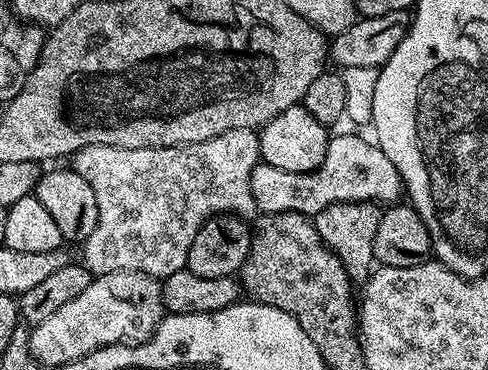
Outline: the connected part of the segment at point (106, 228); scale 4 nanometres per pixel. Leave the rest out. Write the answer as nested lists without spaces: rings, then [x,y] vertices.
[[[236,129],[235,131],[227,131],[223,135],[215,135],[215,139],[207,139],[203,143],[195,143],[194,145],[176,145],[162,149],[120,149],[106,145],[88,145],[72,154],[71,167],[79,175],[83,175],[83,179],[87,179],[87,184],[91,187],[92,194],[95,195],[95,207],[99,209],[99,219],[95,223],[95,231],[91,231],[89,238],[83,242],[85,268],[94,275],[127,271],[128,273],[142,273],[148,277],[164,279],[175,275],[175,271],[186,268],[191,239],[195,239],[199,227],[203,227],[203,223],[208,217],[216,217],[218,213],[232,213],[242,219],[256,218],[259,210],[251,195],[251,171],[261,161],[261,148],[257,138],[258,134],[252,129]]]

